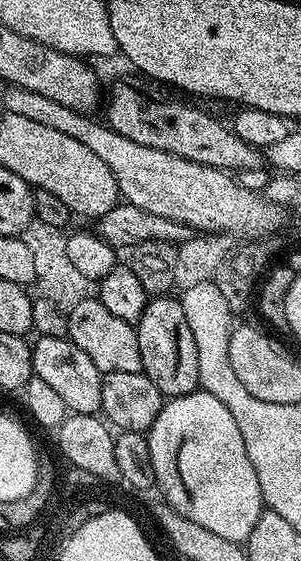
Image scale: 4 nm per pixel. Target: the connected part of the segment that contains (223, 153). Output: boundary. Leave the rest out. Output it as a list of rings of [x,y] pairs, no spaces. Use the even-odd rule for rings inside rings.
[[[133,75],[127,76],[126,79],[117,79],[110,87],[109,84],[107,87],[107,98],[103,103],[103,111],[105,107],[103,119],[111,129],[115,129],[115,133],[139,145],[147,145],[151,149],[163,149],[167,153],[175,153],[184,159],[218,167],[221,171],[236,173],[243,169],[259,169],[263,166],[262,152],[258,148],[247,145],[247,141],[235,137],[232,126],[225,124],[224,127],[215,116],[208,115],[207,112],[200,111],[199,108],[192,107],[191,104],[184,103],[181,99],[172,99],[169,95],[160,95],[159,92],[152,91],[151,88],[145,87],[144,78]]]

